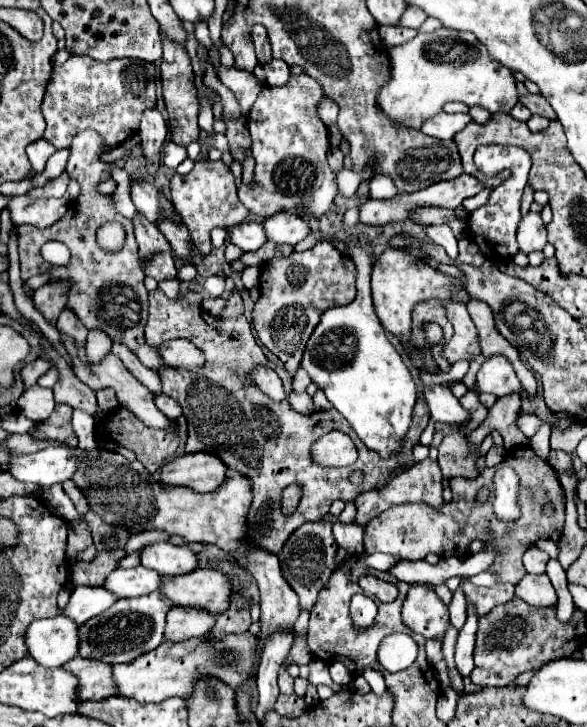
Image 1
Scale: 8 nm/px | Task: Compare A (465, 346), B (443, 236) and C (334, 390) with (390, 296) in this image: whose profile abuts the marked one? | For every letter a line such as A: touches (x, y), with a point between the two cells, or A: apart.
A: touches (455, 300)
B: apart
C: touches (372, 299)

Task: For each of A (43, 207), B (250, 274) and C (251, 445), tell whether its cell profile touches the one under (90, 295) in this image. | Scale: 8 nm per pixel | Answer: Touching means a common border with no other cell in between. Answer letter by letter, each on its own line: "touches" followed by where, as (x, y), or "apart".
A: touches (46, 225)
B: apart
C: touches (168, 340)

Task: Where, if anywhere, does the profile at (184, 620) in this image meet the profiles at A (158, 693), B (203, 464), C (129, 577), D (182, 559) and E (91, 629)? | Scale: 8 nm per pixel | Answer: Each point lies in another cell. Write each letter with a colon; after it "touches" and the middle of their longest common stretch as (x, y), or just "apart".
A: touches (186, 639)
B: apart
C: apart
D: apart
E: touches (164, 622)

